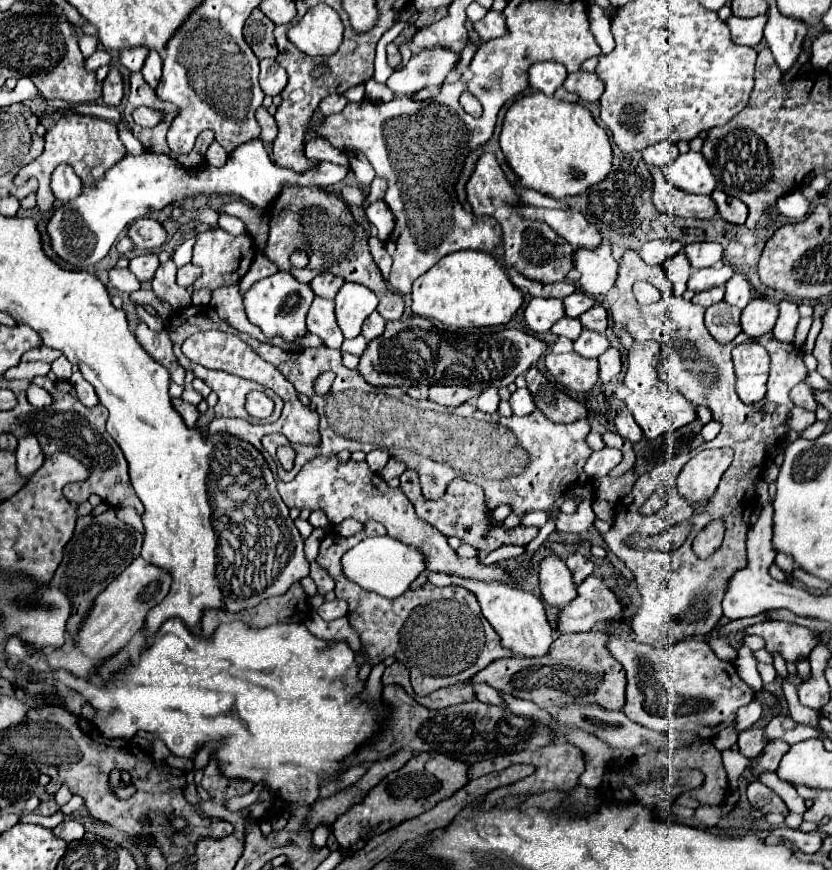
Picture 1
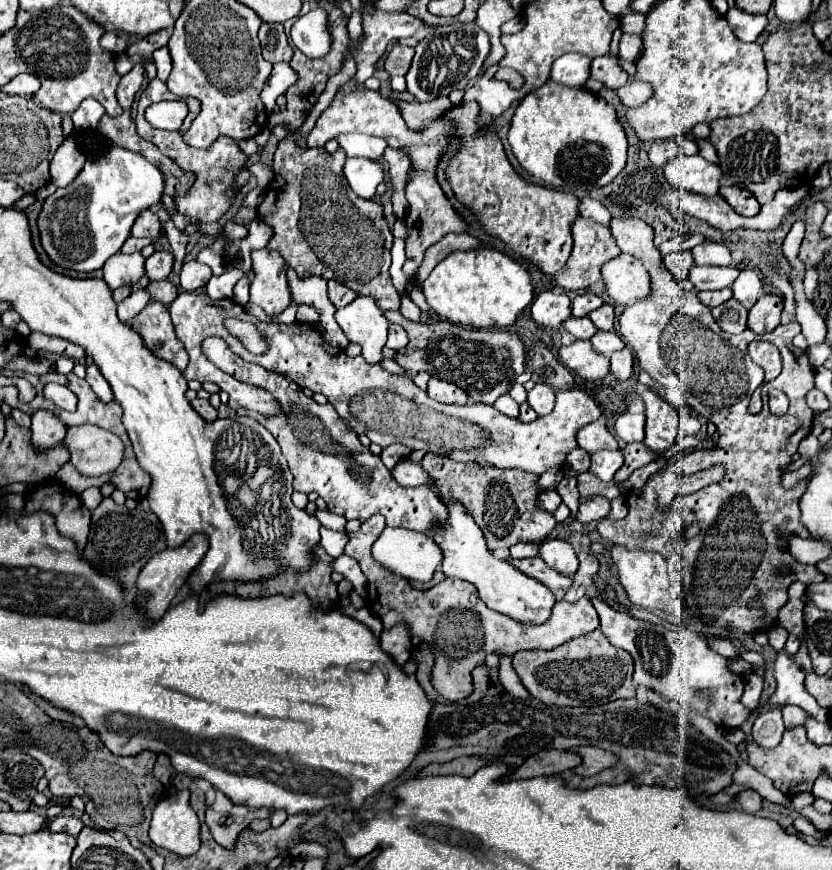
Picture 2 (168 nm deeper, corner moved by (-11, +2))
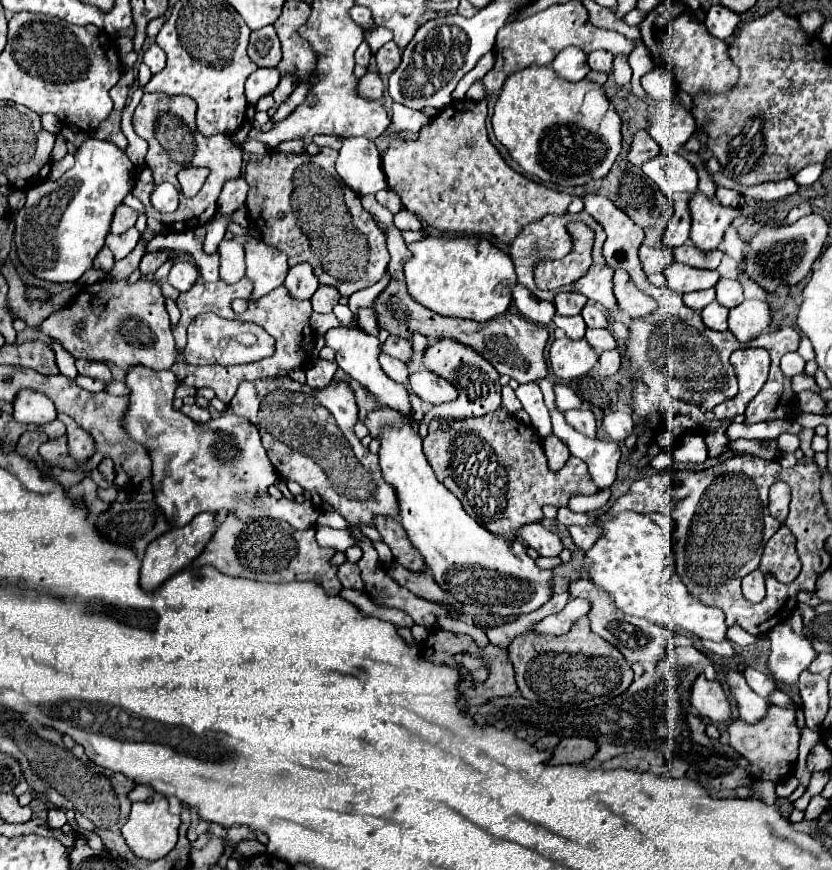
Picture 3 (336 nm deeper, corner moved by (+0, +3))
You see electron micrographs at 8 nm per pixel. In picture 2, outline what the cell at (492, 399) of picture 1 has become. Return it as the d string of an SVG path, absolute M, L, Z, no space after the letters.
M506 393L506 395L502 395L496 403L494 403L494 407L500 411L500 413L504 413L504 415L508 415L508 417L518 417L518 413L520 413L520 405L518 403L514 403L512 401L512 397Z

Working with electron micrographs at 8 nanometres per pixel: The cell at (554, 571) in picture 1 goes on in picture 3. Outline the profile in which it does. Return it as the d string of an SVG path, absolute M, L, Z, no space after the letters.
M527 524L519 536L529 548L535 548L541 556L559 556L563 552L559 536L545 530L541 524Z

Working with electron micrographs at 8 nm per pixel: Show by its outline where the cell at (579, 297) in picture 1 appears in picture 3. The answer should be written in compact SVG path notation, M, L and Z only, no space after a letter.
M559 292L553 300L555 308L557 308L557 314L561 316L575 316L583 310L587 298L579 292Z

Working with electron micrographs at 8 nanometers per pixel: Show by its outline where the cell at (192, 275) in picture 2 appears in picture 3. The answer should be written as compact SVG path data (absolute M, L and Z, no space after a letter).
M177 260L171 270L169 270L169 284L179 290L179 292L187 292L191 290L191 286L197 282L199 278L199 268L189 262L189 260Z

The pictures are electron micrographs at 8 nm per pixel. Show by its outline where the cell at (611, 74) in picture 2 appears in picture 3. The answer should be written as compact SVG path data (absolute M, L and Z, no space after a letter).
M591 52L587 56L587 62L589 62L589 68L595 72L609 74L613 70L613 54L609 52Z

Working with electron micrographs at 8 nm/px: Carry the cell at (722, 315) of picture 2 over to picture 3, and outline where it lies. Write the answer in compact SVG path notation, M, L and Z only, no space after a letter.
M711 302L707 308L701 310L703 324L711 330L727 330L727 314L729 310L717 302Z

